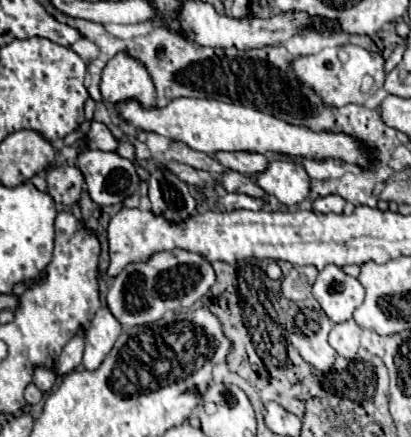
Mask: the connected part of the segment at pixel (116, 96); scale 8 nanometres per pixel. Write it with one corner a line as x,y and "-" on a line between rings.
118,53
102,71
100,93
106,105
138,101
142,107
154,105
154,83
136,59

